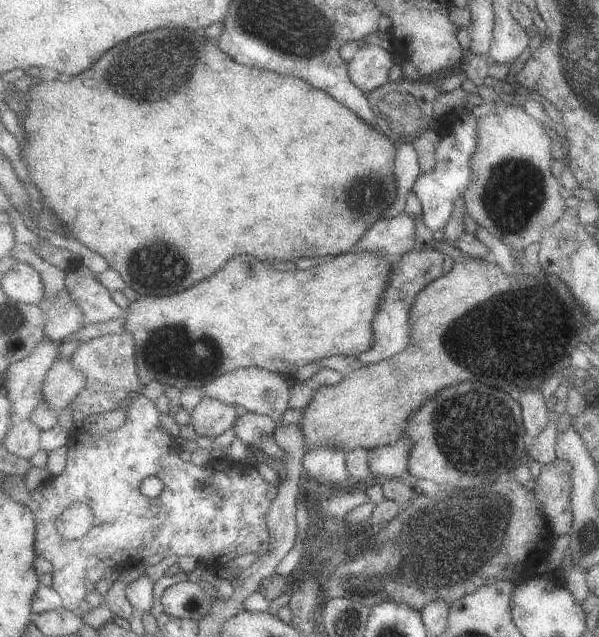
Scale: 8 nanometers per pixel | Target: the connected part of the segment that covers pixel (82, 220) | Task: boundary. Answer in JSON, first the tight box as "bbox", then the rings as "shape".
{"bbox":[18,28,398,298],"shape":[[[162,28],[137,35],[107,51],[80,75],[60,77],[49,82],[39,81],[31,86],[25,95],[28,112],[22,119],[18,118],[26,135],[26,146],[19,146],[20,155],[31,180],[40,190],[42,203],[55,214],[68,238],[103,256],[126,285],[142,296],[163,298],[186,291],[218,273],[234,256],[249,255],[270,263],[273,259],[294,261],[298,258],[348,254],[396,199],[398,187],[394,159],[397,144],[329,92],[296,76],[242,65],[218,45],[200,37],[200,33]]]}

